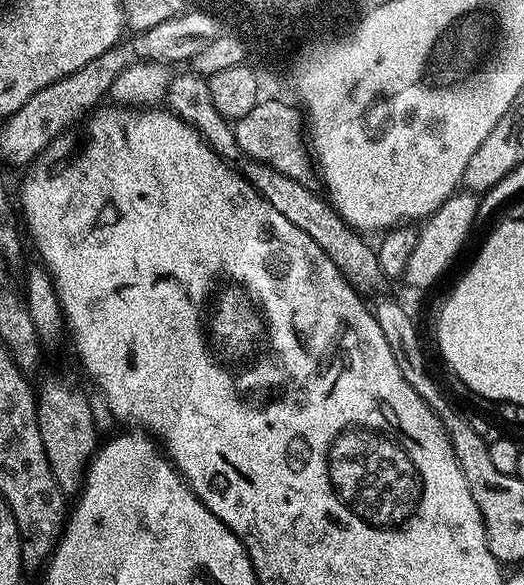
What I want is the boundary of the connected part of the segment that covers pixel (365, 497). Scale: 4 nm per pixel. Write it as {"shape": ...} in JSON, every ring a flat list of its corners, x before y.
{"shape":[[348,429,333,441,328,475,340,500,373,527,403,524,416,510,422,490,421,472,403,446,395,438,371,429]]}

